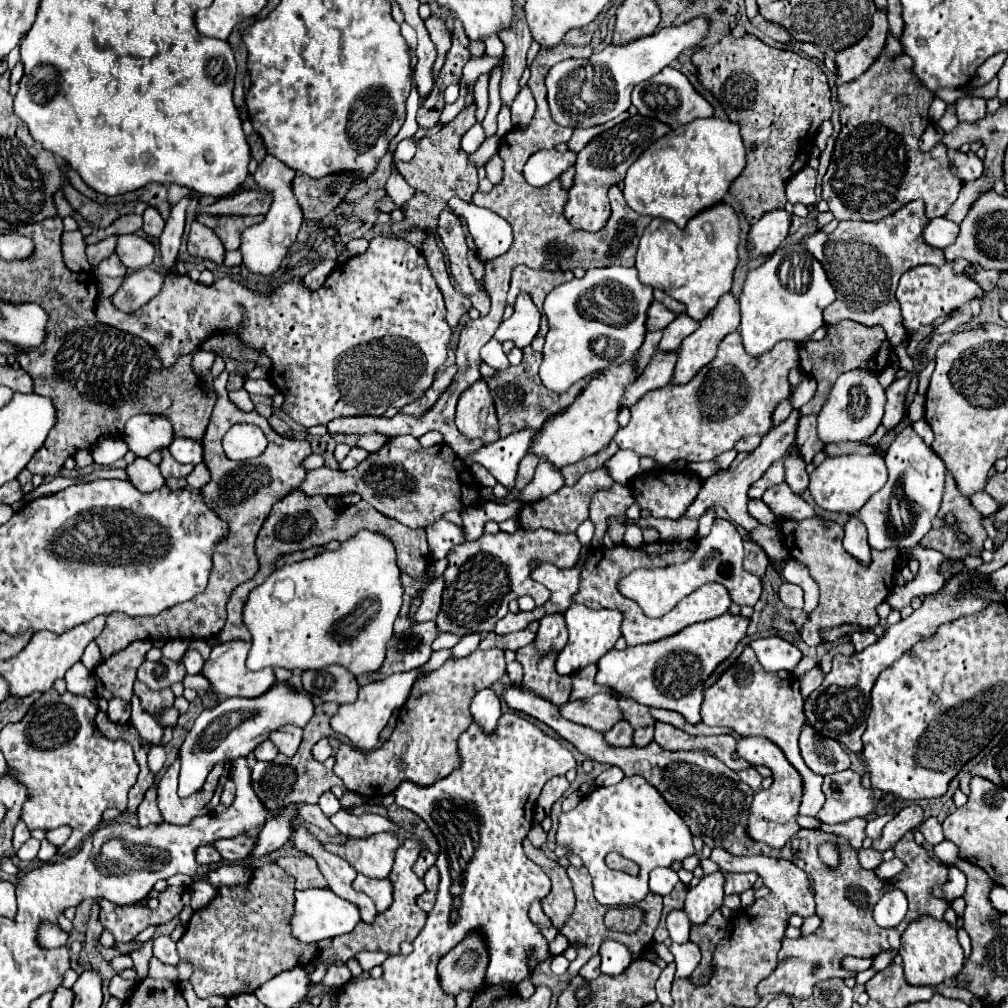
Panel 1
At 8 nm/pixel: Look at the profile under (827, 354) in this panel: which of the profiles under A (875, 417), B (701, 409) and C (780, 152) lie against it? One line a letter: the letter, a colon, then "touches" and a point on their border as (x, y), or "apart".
A: touches (838, 377)
B: touches (798, 355)
C: apart

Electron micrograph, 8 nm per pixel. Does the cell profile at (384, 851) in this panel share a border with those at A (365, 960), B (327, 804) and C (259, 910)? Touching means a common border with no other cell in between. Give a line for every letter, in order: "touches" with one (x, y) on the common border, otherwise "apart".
A: apart
B: apart
C: apart

